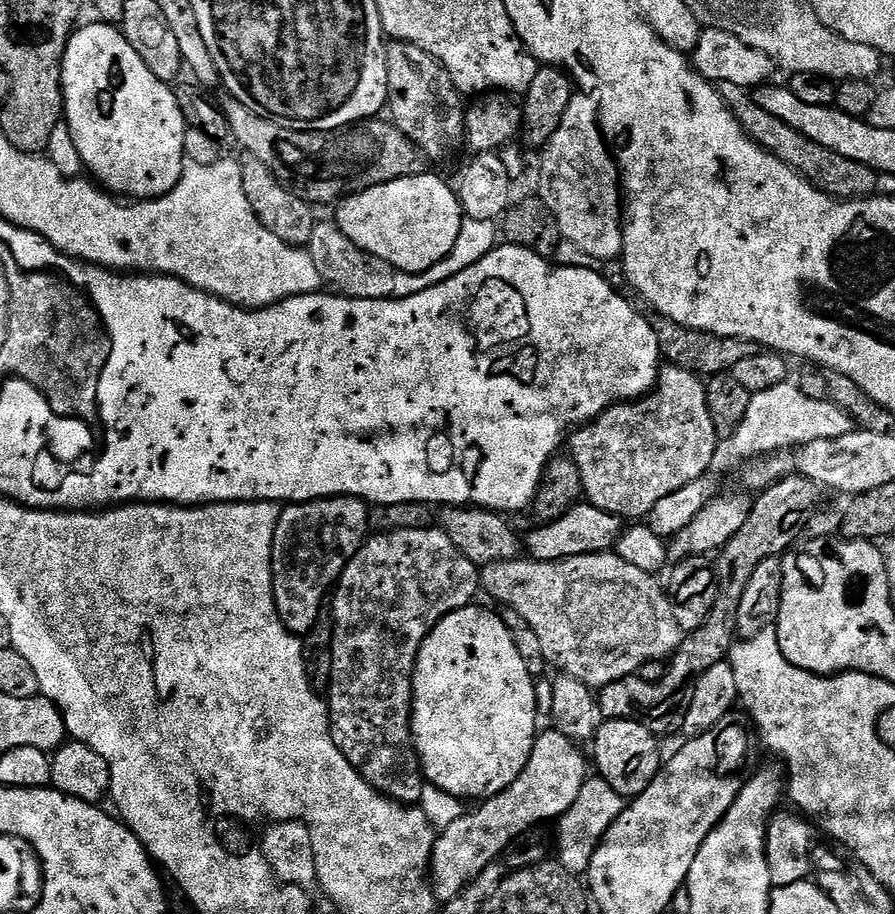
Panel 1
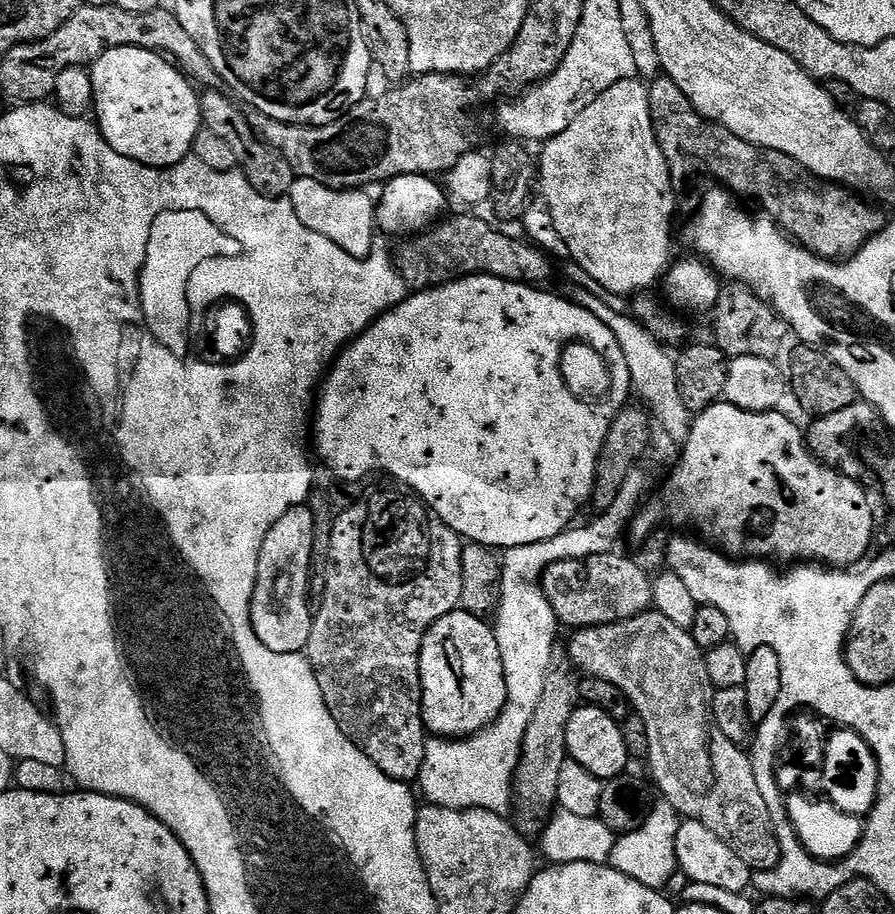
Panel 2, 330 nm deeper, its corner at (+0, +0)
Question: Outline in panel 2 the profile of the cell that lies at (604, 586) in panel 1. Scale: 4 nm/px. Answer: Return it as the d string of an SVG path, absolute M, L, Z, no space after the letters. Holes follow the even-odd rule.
M649 610L622 622L607 624L606 626L594 626L593 628L581 628L573 631L571 636L572 641L566 644L566 651L577 669L585 677L593 676L594 678L602 678L604 682L614 682L614 686L618 686L618 690L622 690L622 694L628 696L635 715L642 717L646 722L646 734L650 738L650 750L646 757L646 763L648 763L649 770L652 771L652 780L656 783L657 790L664 795L661 797L670 806L674 806L674 810L680 813L684 820L702 822L702 826L706 826L706 830L718 834L718 838L722 838L722 842L726 842L726 846L730 846L730 850L734 850L734 854L738 854L738 858L742 858L742 862L746 862L749 868L756 872L766 872L769 868L778 866L780 843L776 837L776 827L772 825L770 810L766 806L766 798L762 798L762 790L758 790L758 778L754 778L751 755L741 745L730 742L730 738L726 738L726 734L722 734L722 730L718 730L714 710L712 709L714 689L710 682L710 674L706 674L706 662L704 661L706 652L705 649L696 645L696 639L692 637L691 631L683 629L682 626L676 626L674 622L670 622L669 618L664 617L660 612Z

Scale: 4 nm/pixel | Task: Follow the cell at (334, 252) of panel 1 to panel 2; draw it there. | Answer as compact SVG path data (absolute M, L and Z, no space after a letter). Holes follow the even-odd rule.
M301 176L292 183L286 198L294 206L294 214L298 214L298 222L302 222L306 230L330 238L330 242L346 250L346 254L363 258L373 252L375 244L372 243L378 237L376 200L368 194L358 188L331 188L322 182L314 182L314 178Z

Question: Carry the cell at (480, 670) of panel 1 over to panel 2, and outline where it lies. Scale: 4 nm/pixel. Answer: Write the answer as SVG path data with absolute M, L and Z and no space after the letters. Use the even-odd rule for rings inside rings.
M463 610L443 616L422 642L420 685L424 691L424 726L433 737L463 738L489 728L508 697L493 625Z

